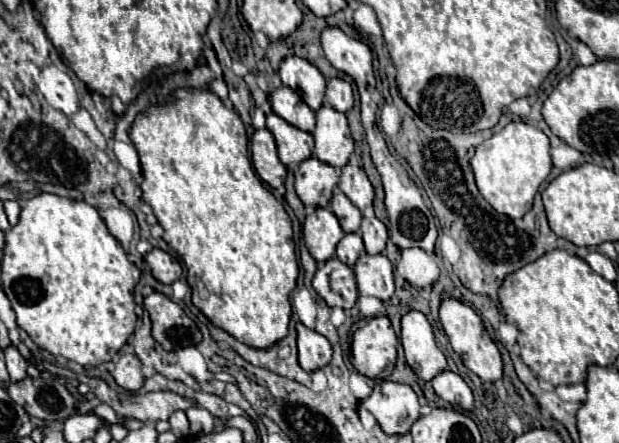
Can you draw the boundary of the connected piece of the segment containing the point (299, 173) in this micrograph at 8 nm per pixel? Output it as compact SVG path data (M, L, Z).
M310 157L298 165L294 177L296 193L304 205L328 207L332 199L332 189L338 185L338 173L332 165Z

